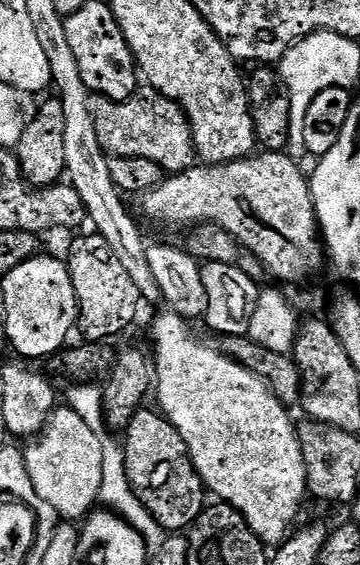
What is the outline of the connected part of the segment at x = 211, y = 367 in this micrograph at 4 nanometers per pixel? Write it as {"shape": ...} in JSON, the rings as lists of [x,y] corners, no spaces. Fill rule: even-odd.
{"shape":[[[172,310],[165,314],[154,323],[154,343],[158,352],[152,355],[156,393],[158,389],[157,406],[161,414],[180,433],[205,490],[211,496],[218,495],[214,497],[221,502],[235,507],[263,544],[281,544],[291,534],[294,518],[302,507],[302,498],[308,495],[304,457],[295,424],[290,424],[291,412],[282,406],[271,387],[260,377],[244,369],[244,365],[235,359],[228,358],[217,346],[202,343],[201,337],[190,328],[193,326],[181,315]]]}

